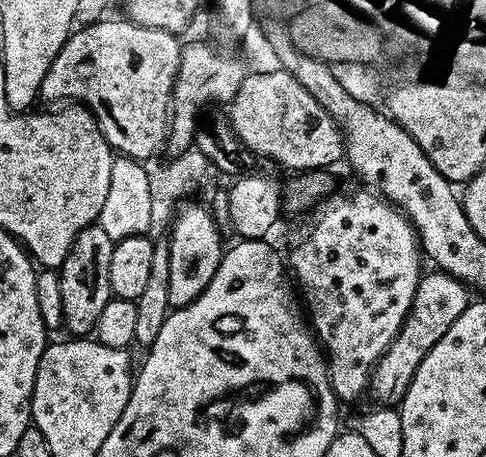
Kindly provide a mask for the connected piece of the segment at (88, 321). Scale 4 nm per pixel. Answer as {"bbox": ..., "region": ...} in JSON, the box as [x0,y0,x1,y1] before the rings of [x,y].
{"bbox":[58,223,113,338],"region":[[[97,223],[82,229],[72,243],[66,262],[58,270],[62,288],[62,310],[64,311],[64,328],[73,337],[84,338],[95,329],[98,314],[102,314],[106,302],[113,299],[110,290],[110,254],[113,241]]]}

